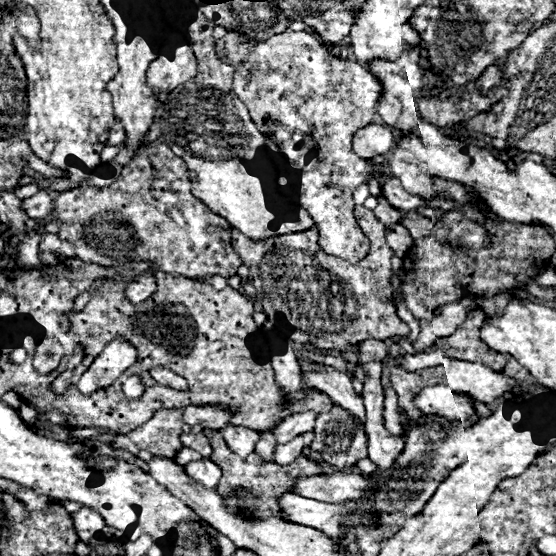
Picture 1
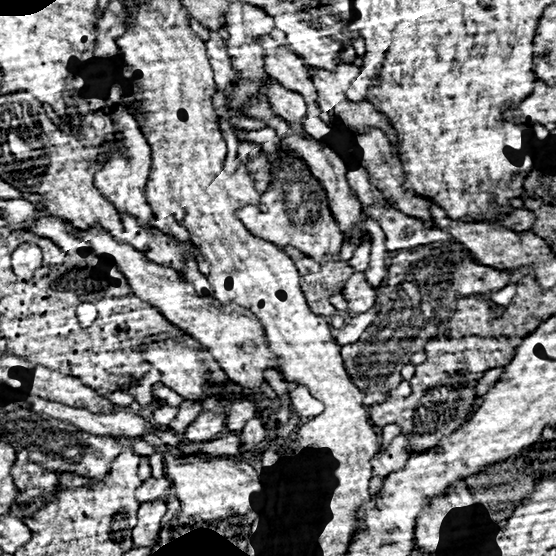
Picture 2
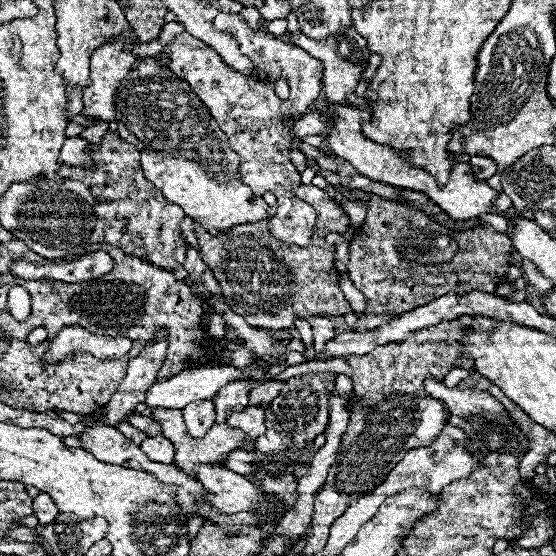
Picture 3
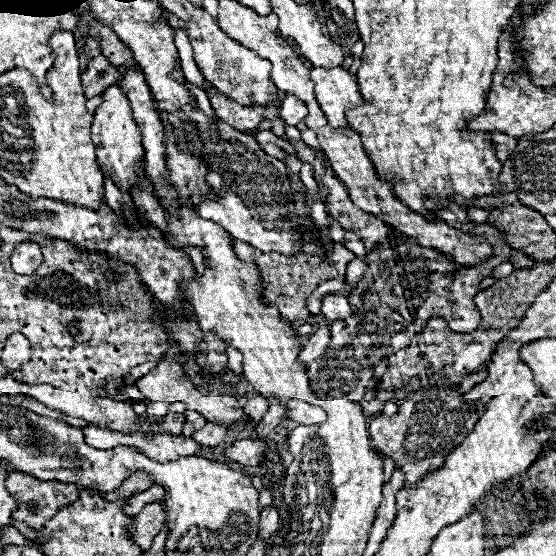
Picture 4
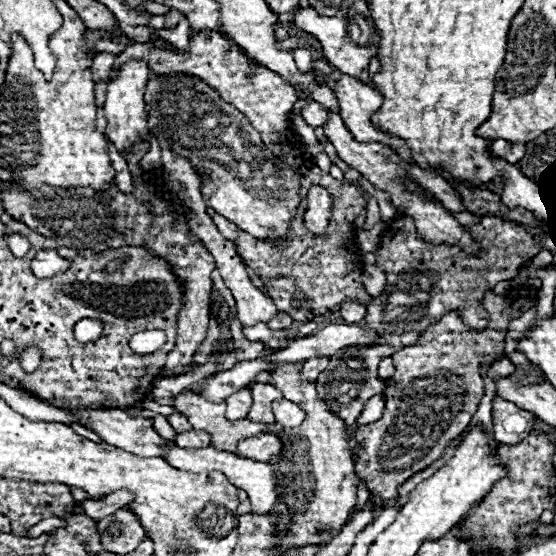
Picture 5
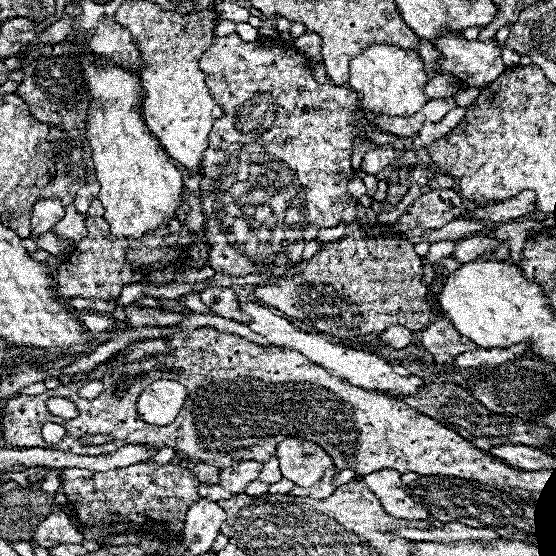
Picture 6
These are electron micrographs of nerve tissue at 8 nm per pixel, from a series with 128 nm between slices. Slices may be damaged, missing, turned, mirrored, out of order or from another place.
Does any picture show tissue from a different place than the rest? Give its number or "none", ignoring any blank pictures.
none

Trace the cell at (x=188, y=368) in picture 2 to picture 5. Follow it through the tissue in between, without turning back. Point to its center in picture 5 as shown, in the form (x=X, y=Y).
(x=226, y=435)

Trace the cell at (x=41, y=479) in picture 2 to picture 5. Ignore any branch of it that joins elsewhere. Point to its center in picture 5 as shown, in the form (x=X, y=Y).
(x=26, y=504)

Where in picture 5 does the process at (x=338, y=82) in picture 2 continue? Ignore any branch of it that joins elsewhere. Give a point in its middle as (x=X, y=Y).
(x=357, y=102)

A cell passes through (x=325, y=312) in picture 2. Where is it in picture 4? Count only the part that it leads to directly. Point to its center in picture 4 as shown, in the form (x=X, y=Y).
(x=292, y=280)

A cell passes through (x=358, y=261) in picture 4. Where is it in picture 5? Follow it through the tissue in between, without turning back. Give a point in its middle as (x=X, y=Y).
(x=375, y=281)

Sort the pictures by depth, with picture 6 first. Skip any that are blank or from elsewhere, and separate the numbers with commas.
6, 1, 3, 5, 4, 2

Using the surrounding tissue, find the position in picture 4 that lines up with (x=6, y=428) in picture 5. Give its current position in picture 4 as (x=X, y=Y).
(x=22, y=428)

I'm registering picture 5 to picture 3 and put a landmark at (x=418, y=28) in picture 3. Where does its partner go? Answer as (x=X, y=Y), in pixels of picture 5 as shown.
(x=435, y=10)

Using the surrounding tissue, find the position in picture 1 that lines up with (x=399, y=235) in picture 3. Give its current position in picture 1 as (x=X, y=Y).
(x=442, y=229)

